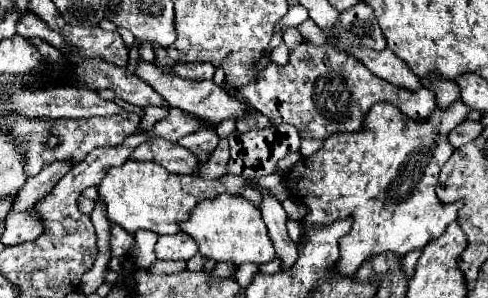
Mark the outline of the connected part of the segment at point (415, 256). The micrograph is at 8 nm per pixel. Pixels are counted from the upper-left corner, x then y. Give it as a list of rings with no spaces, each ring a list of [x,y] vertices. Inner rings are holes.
[[[414,250],[409,253],[407,253],[403,258],[402,258],[402,268],[404,269],[404,273],[406,275],[410,275],[414,273],[416,263],[421,255],[420,250]]]

